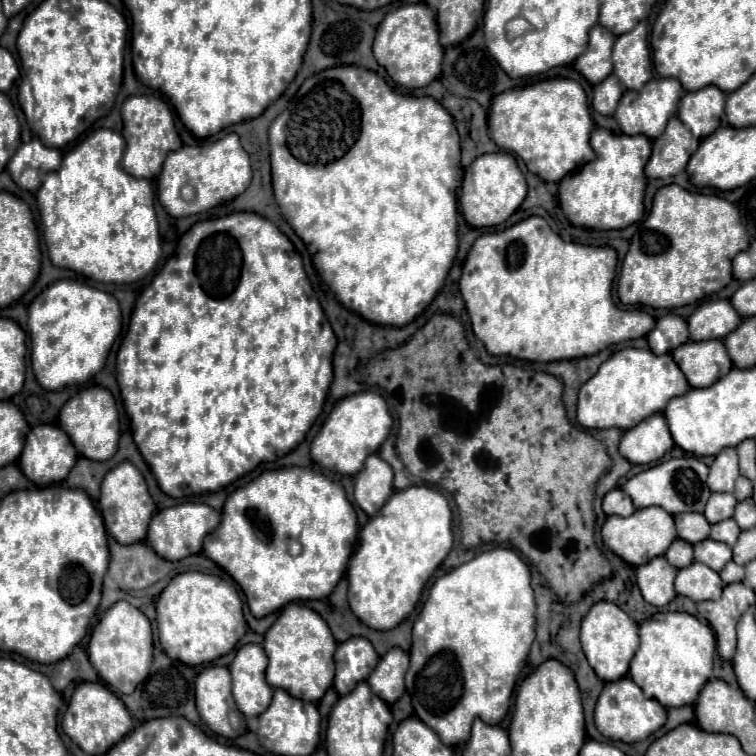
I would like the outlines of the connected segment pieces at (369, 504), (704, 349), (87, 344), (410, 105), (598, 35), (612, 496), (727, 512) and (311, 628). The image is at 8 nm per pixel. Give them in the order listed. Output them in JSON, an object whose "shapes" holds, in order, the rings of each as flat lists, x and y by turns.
{"shapes":[[[369,455,363,471,355,475,355,501,373,517,393,491,393,469,379,455]],[[717,339,687,341,671,351,671,355,691,387,709,387,733,367,723,341]],[[59,279,35,297,29,307,31,365,37,383,47,391,81,385,97,375,121,331,121,309,113,295,81,281]],[[353,65,331,67,309,77,301,85,297,95,291,99,287,109,271,123,269,150,273,197,281,207,283,217,293,227,293,231,305,241,317,273,331,287,331,291,337,295,343,307,375,325,391,325,391,327,405,327,419,313,423,313,425,307,437,296,437,291,443,287,445,277,457,255,459,215,457,192,464,169,459,165,461,159,459,133,453,125,453,117,449,115,449,111,433,97,411,97,395,93,387,85,387,81,379,77,375,71]],[[595,25,589,35,589,49,575,61,575,69,589,81,601,83,613,71,611,51,613,51,615,35,601,25]],[[613,489,605,495,603,499,603,511,607,515,621,515,621,517,627,517,635,511,633,507,633,501,631,497,627,497,621,489]],[[713,493,711,499,707,501,707,507,705,507,703,515,713,525,713,523,719,523,723,519,733,517,735,505,737,505,737,499,735,499,733,493]],[[289,603,279,619,265,633,265,653,269,657,267,665,267,683,271,687,281,687,295,699,317,703,325,691,331,687,335,677,335,661,333,653,337,641,331,635,329,625,321,619,319,613,305,605]]]}

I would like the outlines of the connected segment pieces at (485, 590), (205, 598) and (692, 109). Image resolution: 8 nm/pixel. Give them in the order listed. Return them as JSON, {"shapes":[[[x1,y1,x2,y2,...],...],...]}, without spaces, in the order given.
{"shapes":[[[503,547,475,555,471,561,439,577,429,589,429,597,413,625,411,667,405,675,405,685,413,699,415,715,449,747,469,739,475,717,487,725,497,725,509,711,517,677,535,641,535,609,529,565,513,549]],[[199,571,173,577,157,599,157,629,163,651,185,665,203,665,227,655,247,631,237,587]],[[703,87,699,91,685,93,679,103,679,119,689,127,697,139,711,135,723,117,725,93,717,87]]]}

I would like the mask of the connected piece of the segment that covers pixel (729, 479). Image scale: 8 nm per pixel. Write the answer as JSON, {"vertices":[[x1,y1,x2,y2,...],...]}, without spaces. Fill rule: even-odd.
{"vertices":[[727,447,715,457,709,469,707,485,711,487,711,491,733,491,737,477,739,477,737,451,733,447]]}

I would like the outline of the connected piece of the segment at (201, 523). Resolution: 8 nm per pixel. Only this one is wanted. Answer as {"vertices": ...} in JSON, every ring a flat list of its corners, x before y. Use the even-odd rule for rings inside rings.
{"vertices":[[181,503,181,505,169,507,169,509,160,510,153,516,145,541,163,559,179,561,189,555,201,553,205,535,211,533,219,525,219,519,221,519,221,513,205,503]]}

